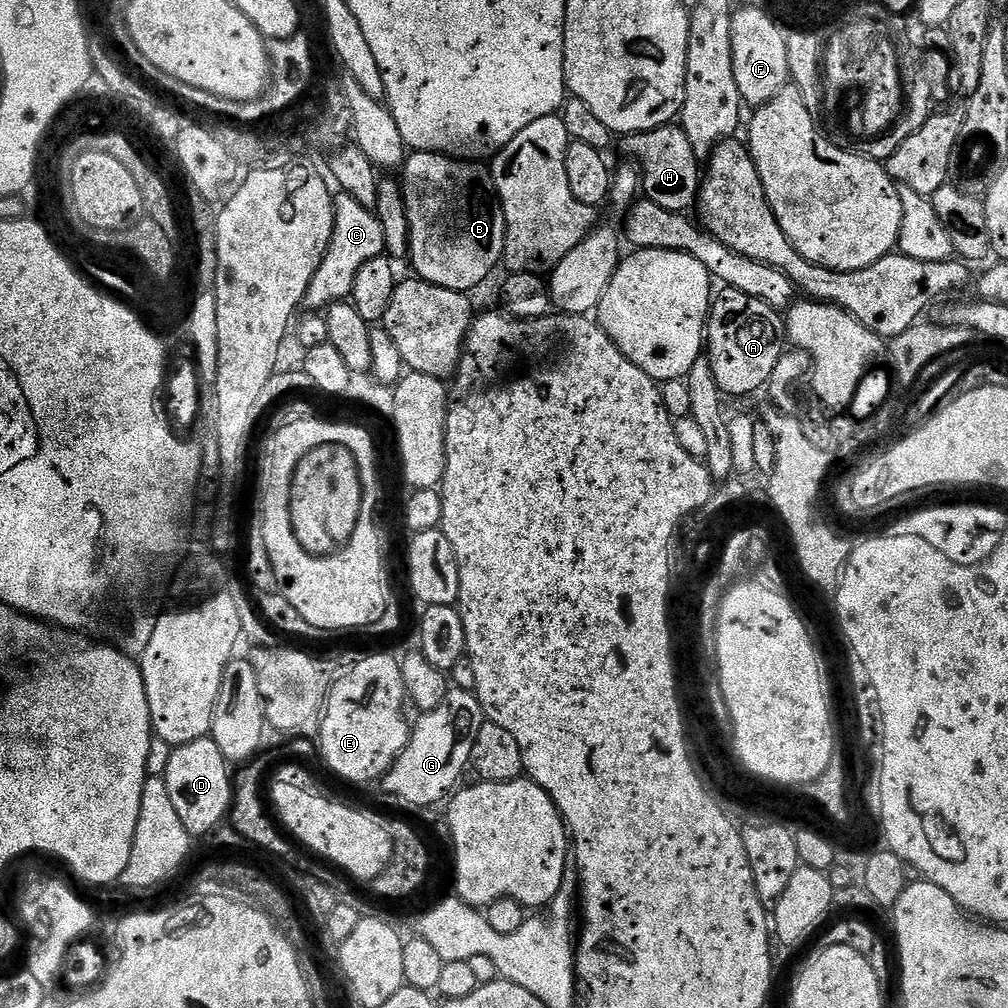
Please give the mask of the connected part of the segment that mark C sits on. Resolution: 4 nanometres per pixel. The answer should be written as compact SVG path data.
M340 192L335 202L334 234L322 258L322 266L314 270L314 278L310 278L310 286L304 295L303 307L308 310L324 310L329 304L347 301L352 294L354 278L358 278L358 270L362 270L370 258L378 258L386 252L386 234L382 234L382 222L378 222L373 209L362 206L362 202L345 192Z

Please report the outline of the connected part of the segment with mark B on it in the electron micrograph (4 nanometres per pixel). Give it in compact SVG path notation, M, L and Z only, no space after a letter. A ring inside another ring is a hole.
M412 152L402 165L402 183L404 185L404 201L408 211L408 251L410 253L410 268L419 279L434 286L449 288L455 292L471 293L471 288L476 288L504 259L504 211L500 209L500 199L496 197L496 187L491 175L480 168L475 168L475 163L465 162L460 158L443 155L439 152Z

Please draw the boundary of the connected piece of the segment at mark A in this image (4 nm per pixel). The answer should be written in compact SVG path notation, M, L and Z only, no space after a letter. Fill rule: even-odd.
M724 288L713 299L706 325L706 355L725 397L752 396L767 385L786 352L786 320L766 302Z

